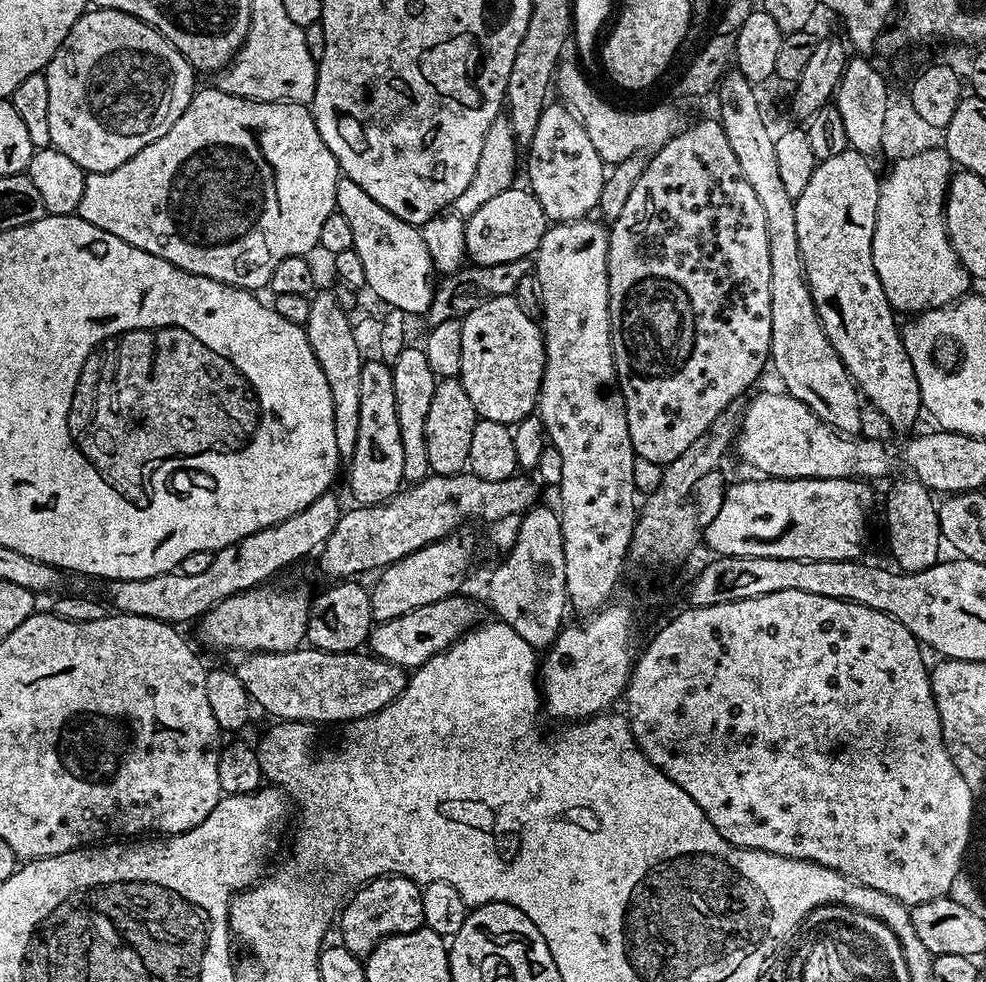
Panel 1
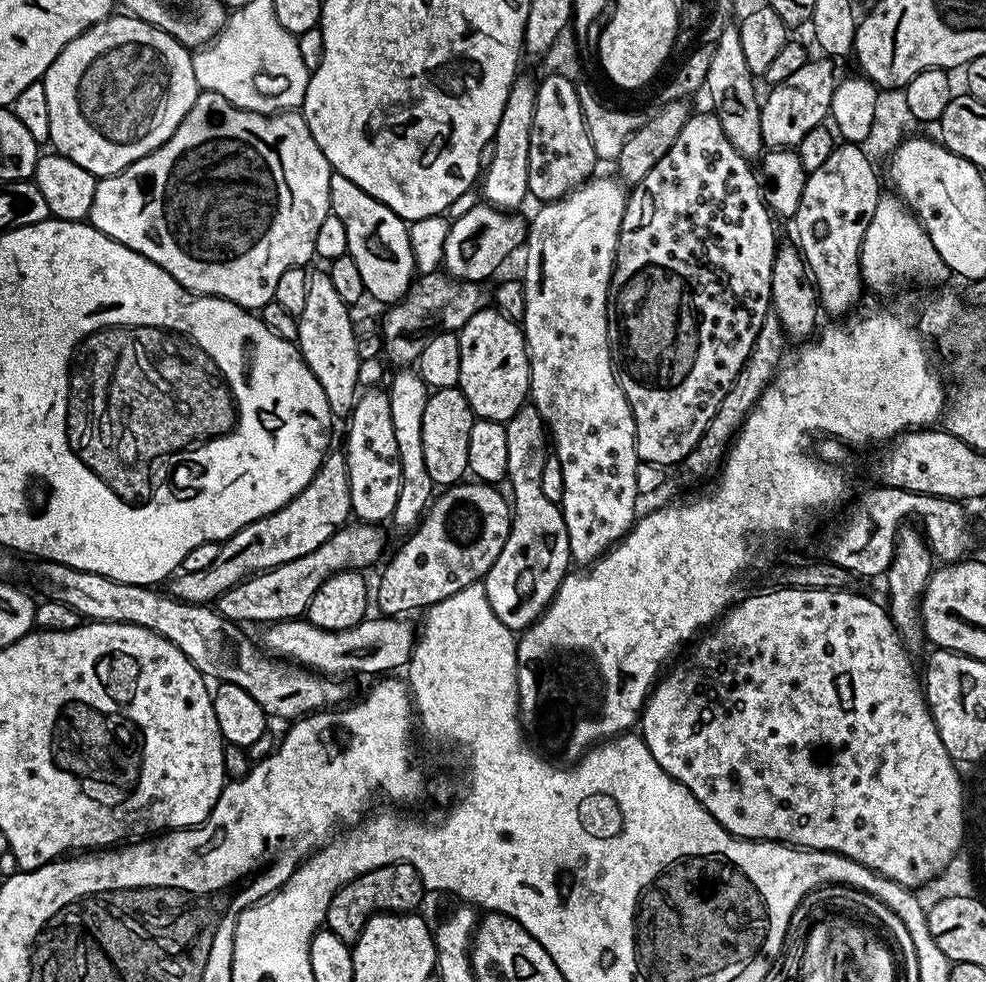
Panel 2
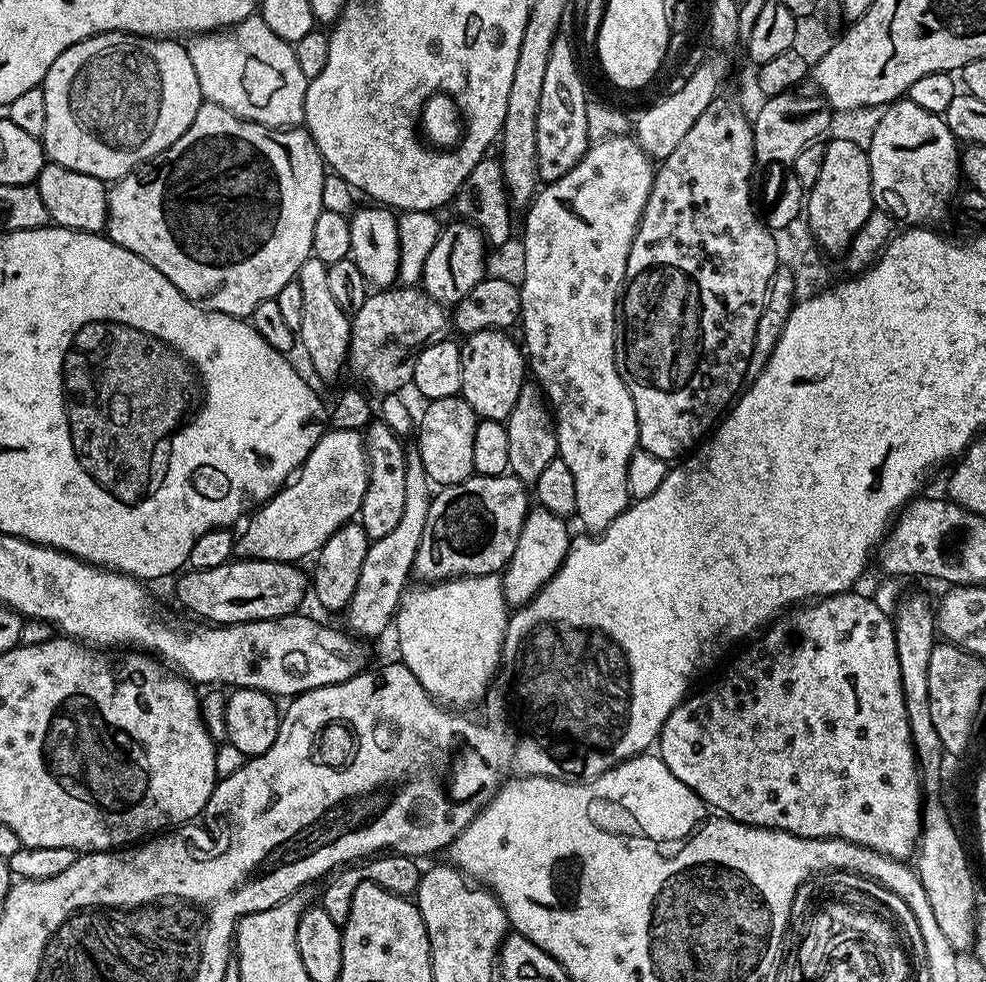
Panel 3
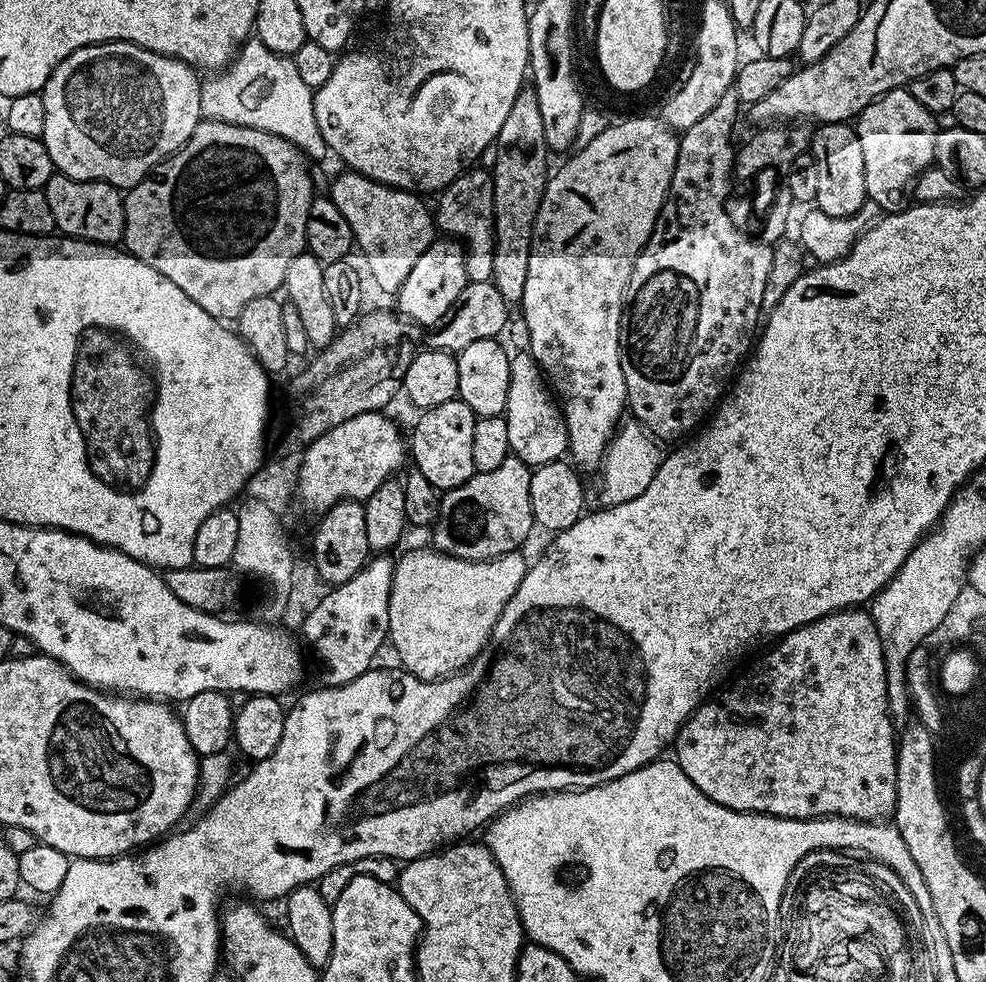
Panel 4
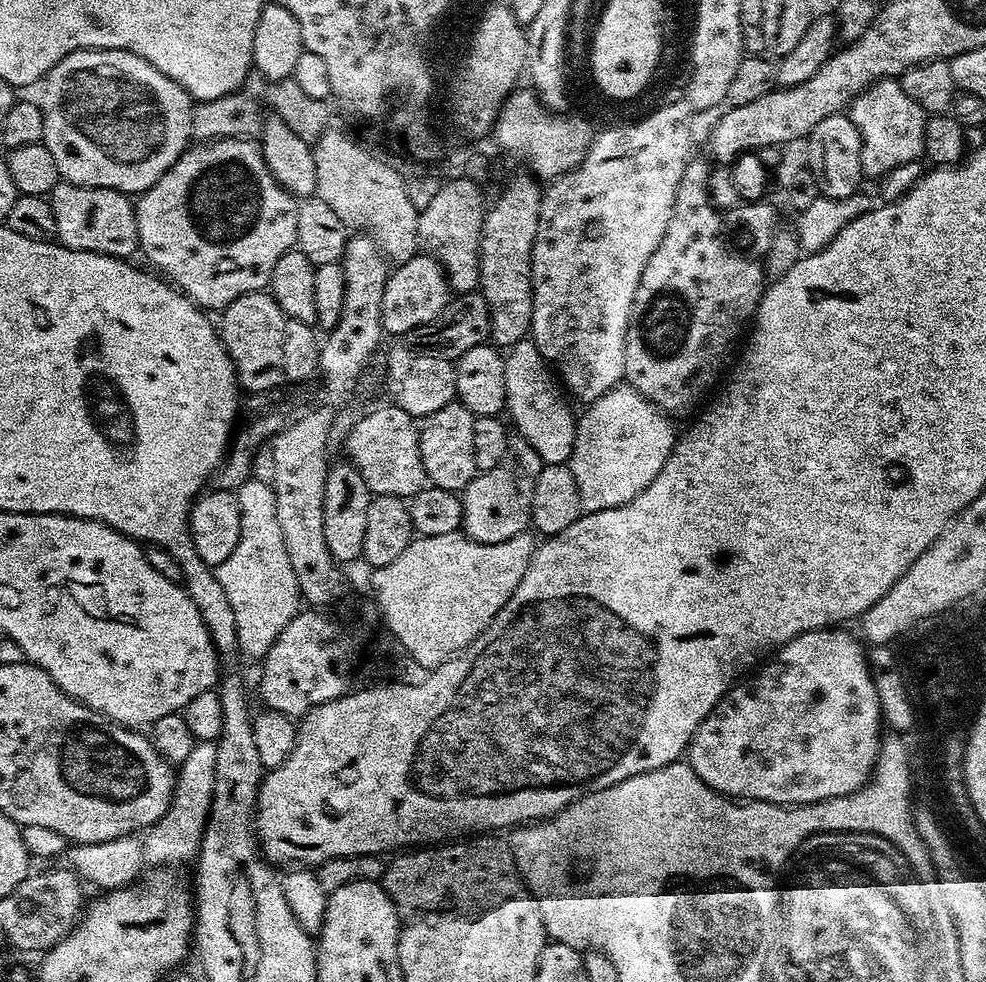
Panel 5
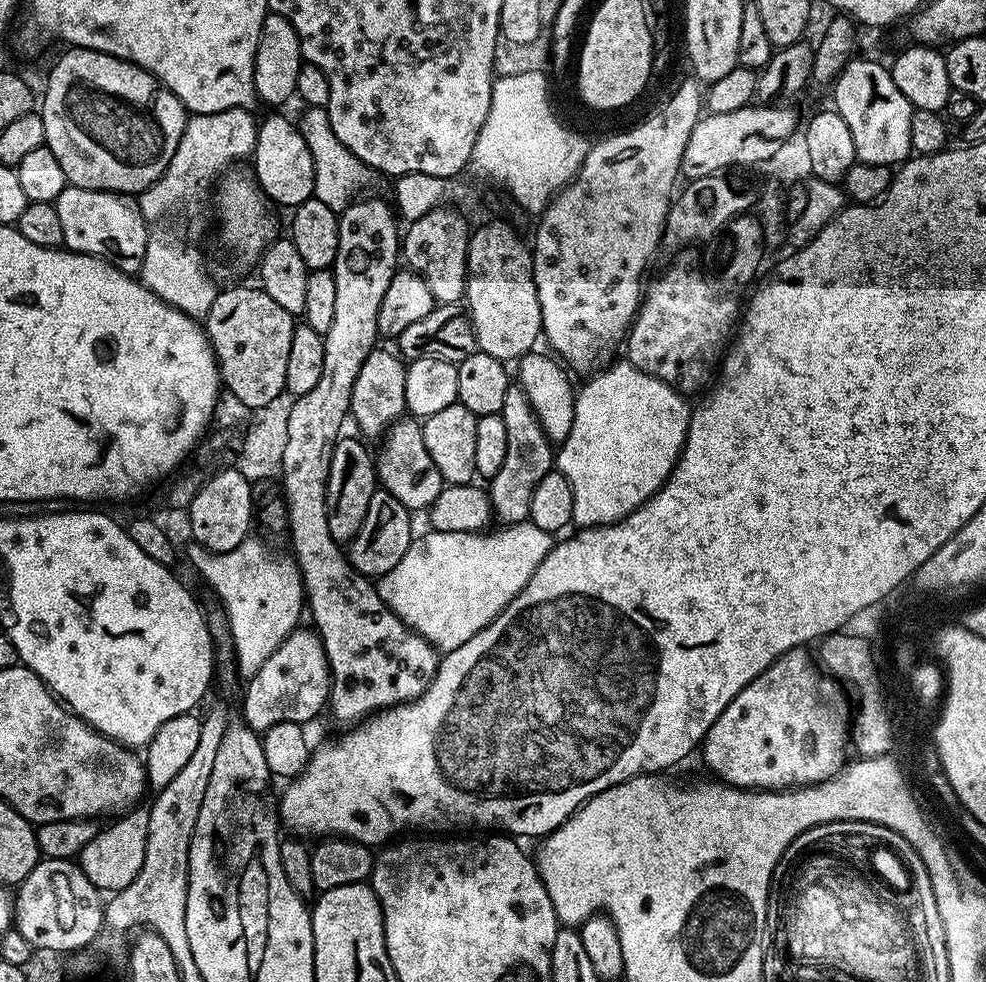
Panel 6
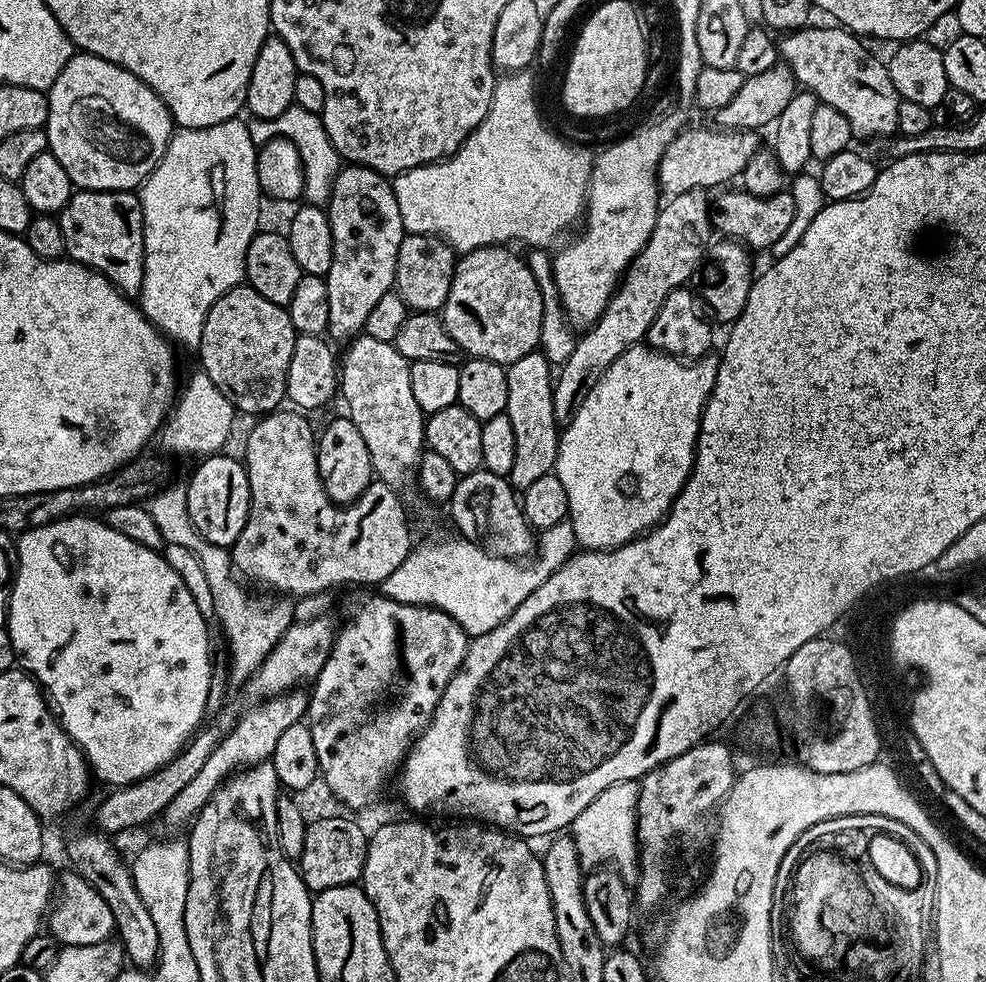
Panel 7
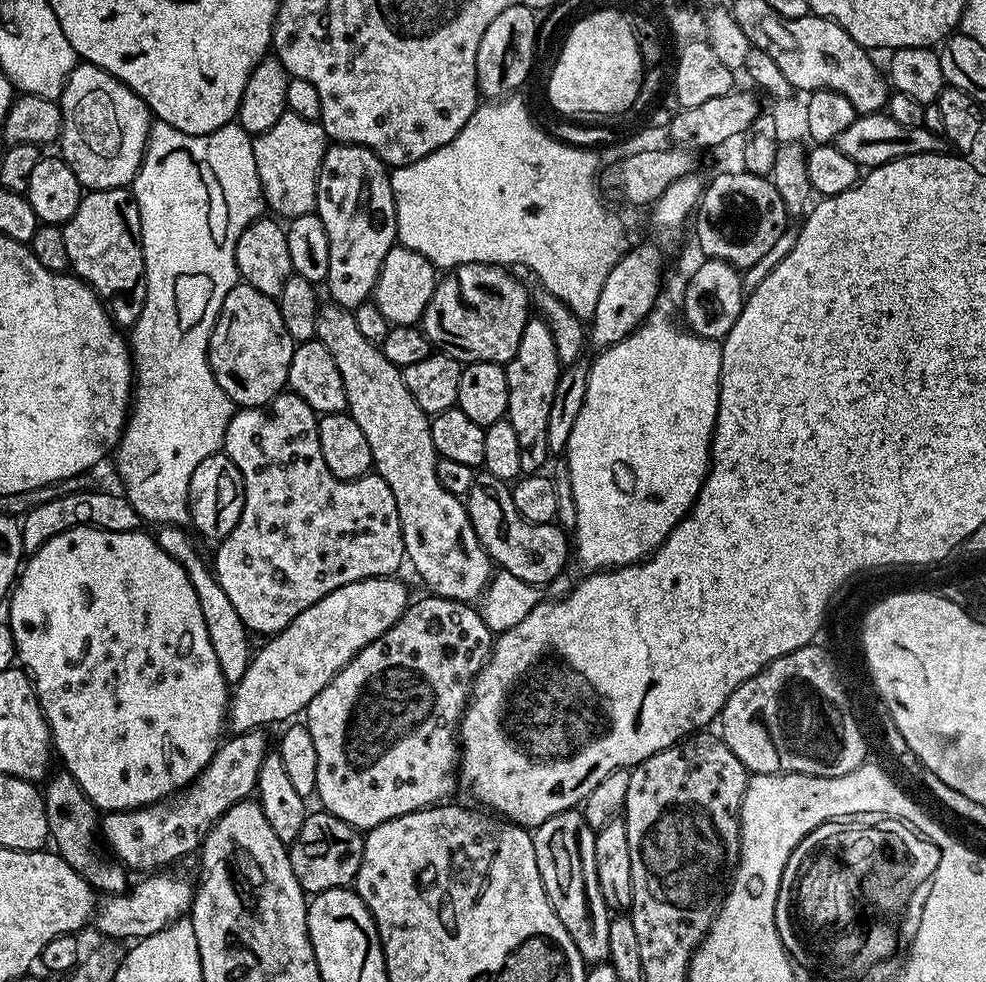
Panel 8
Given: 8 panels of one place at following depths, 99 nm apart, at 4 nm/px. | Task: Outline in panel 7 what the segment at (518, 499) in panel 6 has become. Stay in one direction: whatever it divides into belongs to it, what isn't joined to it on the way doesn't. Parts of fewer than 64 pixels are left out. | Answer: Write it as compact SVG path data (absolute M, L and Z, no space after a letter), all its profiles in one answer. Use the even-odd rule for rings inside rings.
M537 350L507 365L506 371L506 411L514 425L514 470L510 470L507 479L513 489L523 490L556 466L560 432L552 397L554 368L543 351Z

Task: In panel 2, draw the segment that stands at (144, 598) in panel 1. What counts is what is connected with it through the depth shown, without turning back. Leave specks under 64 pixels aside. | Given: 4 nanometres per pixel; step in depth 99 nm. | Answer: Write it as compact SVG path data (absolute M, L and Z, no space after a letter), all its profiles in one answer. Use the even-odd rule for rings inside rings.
M332 450L325 456L318 474L312 479L310 486L306 486L306 490L302 490L302 494L298 494L290 503L282 506L274 514L250 522L250 526L238 530L238 534L234 534L229 540L223 541L218 550L218 558L214 558L213 564L206 566L206 570L181 571L179 574L173 575L170 580L170 585L172 584L171 595L182 602L211 605L219 600L220 595L226 590L238 586L243 580L249 580L251 576L257 576L259 572L277 568L286 562L294 562L294 558L302 558L306 554L310 554L310 550L318 550L318 546L322 546L322 542L326 542L337 530L349 523L351 516L350 478L348 477L344 454L343 451Z

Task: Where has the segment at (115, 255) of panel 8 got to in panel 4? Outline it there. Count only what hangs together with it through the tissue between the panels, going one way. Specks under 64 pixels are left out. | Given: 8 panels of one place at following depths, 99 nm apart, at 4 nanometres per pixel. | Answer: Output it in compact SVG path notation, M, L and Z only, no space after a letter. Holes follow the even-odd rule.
M54 174L42 189L54 214L56 232L95 244L121 243L124 234L124 196L121 189L101 180L75 180Z

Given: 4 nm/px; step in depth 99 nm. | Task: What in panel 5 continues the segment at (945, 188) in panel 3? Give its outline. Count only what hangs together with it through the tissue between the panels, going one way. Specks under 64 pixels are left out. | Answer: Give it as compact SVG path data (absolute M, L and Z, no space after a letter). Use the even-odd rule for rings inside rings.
M889 78L878 80L871 84L864 92L859 92L855 100L850 105L850 115L858 134L862 138L862 166L865 177L880 178L894 170L899 164L908 163L917 159L924 151L924 121L926 113L914 98L906 95L906 90L902 90L899 79Z

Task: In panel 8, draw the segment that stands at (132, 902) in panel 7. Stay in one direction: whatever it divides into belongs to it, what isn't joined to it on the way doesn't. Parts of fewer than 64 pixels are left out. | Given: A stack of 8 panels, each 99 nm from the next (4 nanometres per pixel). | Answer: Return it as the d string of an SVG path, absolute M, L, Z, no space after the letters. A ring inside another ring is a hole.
M53 771L42 784L48 835L55 851L59 852L63 860L78 875L83 876L97 893L127 892L130 887L130 879L128 880L129 873L124 865L107 855L100 856L99 850L96 849L96 840L98 844L98 809L92 805L90 798L86 798L82 786L78 786L78 782L68 771L59 771Z

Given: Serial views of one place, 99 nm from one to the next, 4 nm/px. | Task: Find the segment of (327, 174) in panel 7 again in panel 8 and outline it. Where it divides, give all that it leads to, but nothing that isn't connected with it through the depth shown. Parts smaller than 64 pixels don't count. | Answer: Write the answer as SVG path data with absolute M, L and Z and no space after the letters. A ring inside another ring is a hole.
M289 111L284 112L270 130L259 133L253 139L254 166L258 166L264 203L277 212L277 217L291 218L316 211L316 179L324 151L329 146L330 141L324 135L324 127L319 120L298 118L298 114Z

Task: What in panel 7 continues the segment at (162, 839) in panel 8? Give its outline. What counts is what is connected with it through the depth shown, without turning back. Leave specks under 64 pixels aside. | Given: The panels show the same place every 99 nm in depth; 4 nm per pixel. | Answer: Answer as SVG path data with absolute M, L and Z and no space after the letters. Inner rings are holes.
M293 690L283 692L281 696L271 696L268 700L261 700L253 703L253 708L242 711L236 717L236 724L230 730L223 742L212 751L210 758L206 758L206 763L202 765L202 770L198 770L198 775L189 782L178 798L170 802L162 813L162 820L165 820L172 828L187 829L192 821L206 806L208 799L218 790L218 786L228 779L233 770L241 766L251 766L271 761L274 754L274 746L278 746L278 738L289 726L301 723L308 714L309 693L304 690Z

